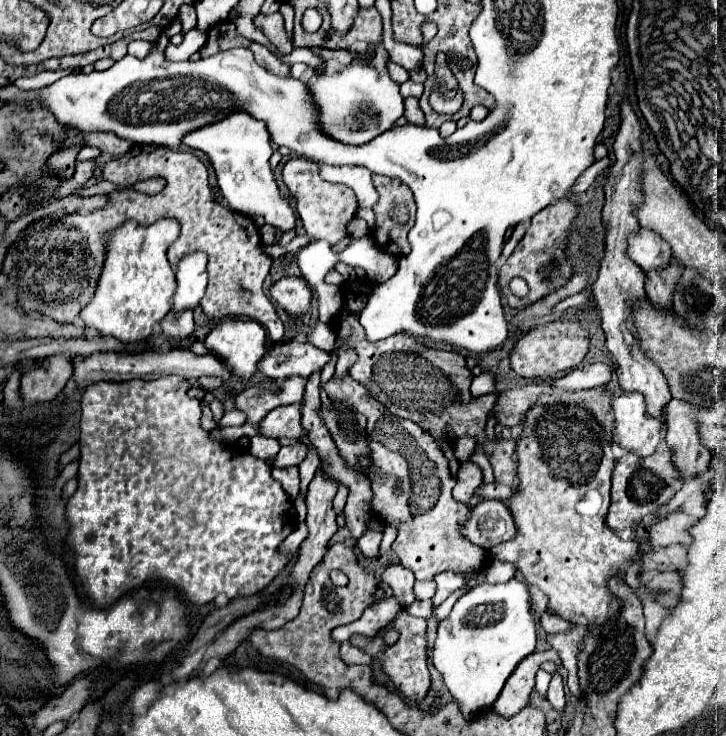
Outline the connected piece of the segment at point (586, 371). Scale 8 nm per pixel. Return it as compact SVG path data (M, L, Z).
M586 364L582 368L572 370L570 374L550 380L550 384L574 392L574 390L586 390L586 388L596 388L596 386L606 386L612 380L614 366L608 364Z

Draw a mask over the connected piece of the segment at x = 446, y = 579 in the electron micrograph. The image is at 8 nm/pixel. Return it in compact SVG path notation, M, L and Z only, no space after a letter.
M442 572L434 578L434 582L436 582L436 594L432 596L432 606L438 608L450 594L454 594L458 588L462 588L464 578L454 572Z

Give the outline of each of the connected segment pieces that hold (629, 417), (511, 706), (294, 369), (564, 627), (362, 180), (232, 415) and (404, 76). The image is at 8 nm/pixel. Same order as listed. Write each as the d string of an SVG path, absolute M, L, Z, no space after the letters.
M622 392L612 400L612 408L616 416L614 440L638 456L650 456L658 448L658 442L664 440L666 424L648 416L644 396L640 392Z
M544 650L544 652L534 652L530 656L526 656L516 670L510 674L510 678L504 684L502 694L498 696L496 704L492 706L496 710L496 714L504 716L504 718L512 718L516 716L522 708L528 706L530 702L530 692L532 692L532 680L538 672L538 668L544 662L554 662L556 666L560 666L560 656L556 656L556 652L552 650Z
M284 342L274 346L258 364L258 376L284 380L290 376L310 376L320 372L332 358L332 352L320 350L310 342Z
M540 614L540 624L544 626L544 630L548 634L560 634L560 632L568 632L568 626L572 626L570 622L564 622L562 618L554 616L554 614Z
M320 166L320 174L328 182L340 182L354 190L360 208L372 208L376 204L378 192L372 184L372 172L362 166Z
M231 408L230 413L224 413L220 419L220 428L227 426L242 426L246 422L246 415L237 408Z
M388 62L388 64L386 64L386 68L388 68L388 74L390 74L390 78L392 78L394 82L402 84L402 82L406 82L406 80L408 80L408 70L404 70L402 66Z

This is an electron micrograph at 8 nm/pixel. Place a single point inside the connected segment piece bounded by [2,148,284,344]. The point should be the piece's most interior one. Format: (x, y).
(42, 263)

